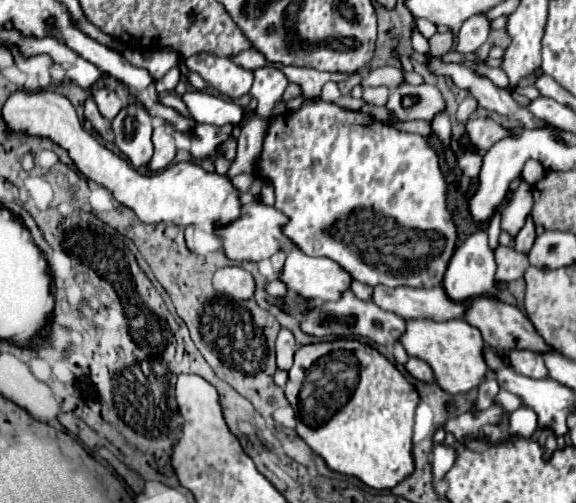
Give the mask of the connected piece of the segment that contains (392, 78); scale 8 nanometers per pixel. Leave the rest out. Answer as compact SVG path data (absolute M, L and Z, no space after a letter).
M374 67L370 69L364 79L362 79L362 87L388 87L388 89L396 89L400 87L404 81L404 71L402 69L396 69L396 67Z

